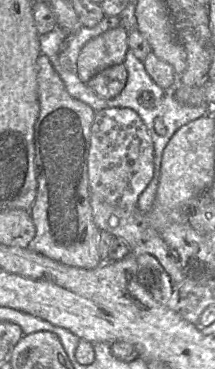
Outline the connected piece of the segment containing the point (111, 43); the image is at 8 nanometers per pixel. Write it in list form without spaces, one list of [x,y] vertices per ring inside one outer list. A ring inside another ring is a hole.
[[[117,25],[89,40],[78,56],[79,79],[87,84],[102,70],[124,63],[129,49],[128,35],[121,25]]]

